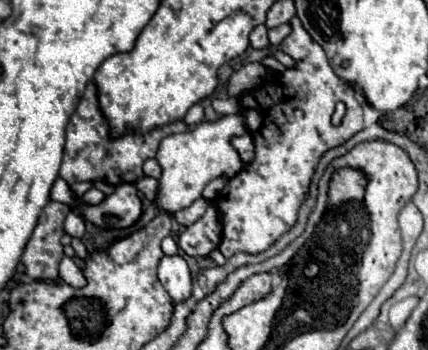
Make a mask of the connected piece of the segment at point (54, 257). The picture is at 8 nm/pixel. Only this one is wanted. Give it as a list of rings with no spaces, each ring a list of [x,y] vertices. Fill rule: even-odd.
[[[48,202],[38,218],[38,224],[24,248],[20,262],[32,280],[56,280],[58,262],[64,256],[60,238],[64,234],[62,222],[70,208],[60,202]]]

